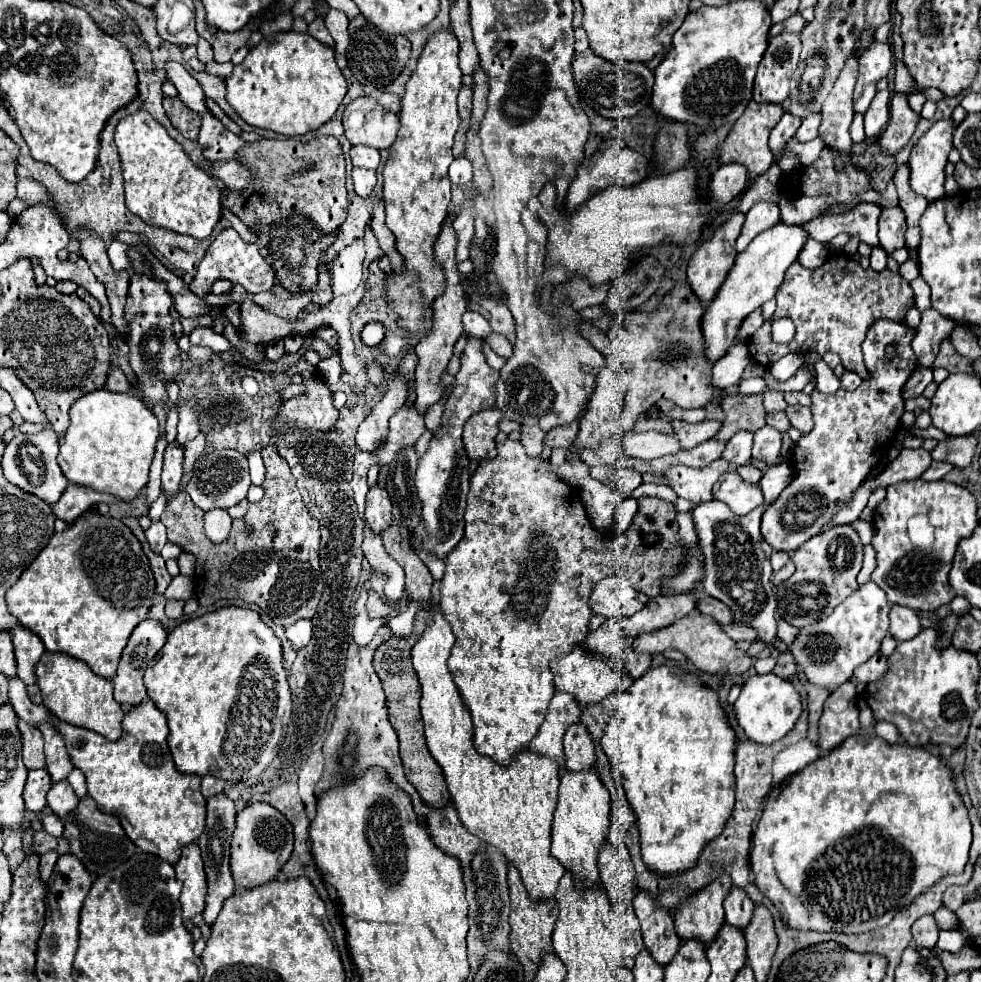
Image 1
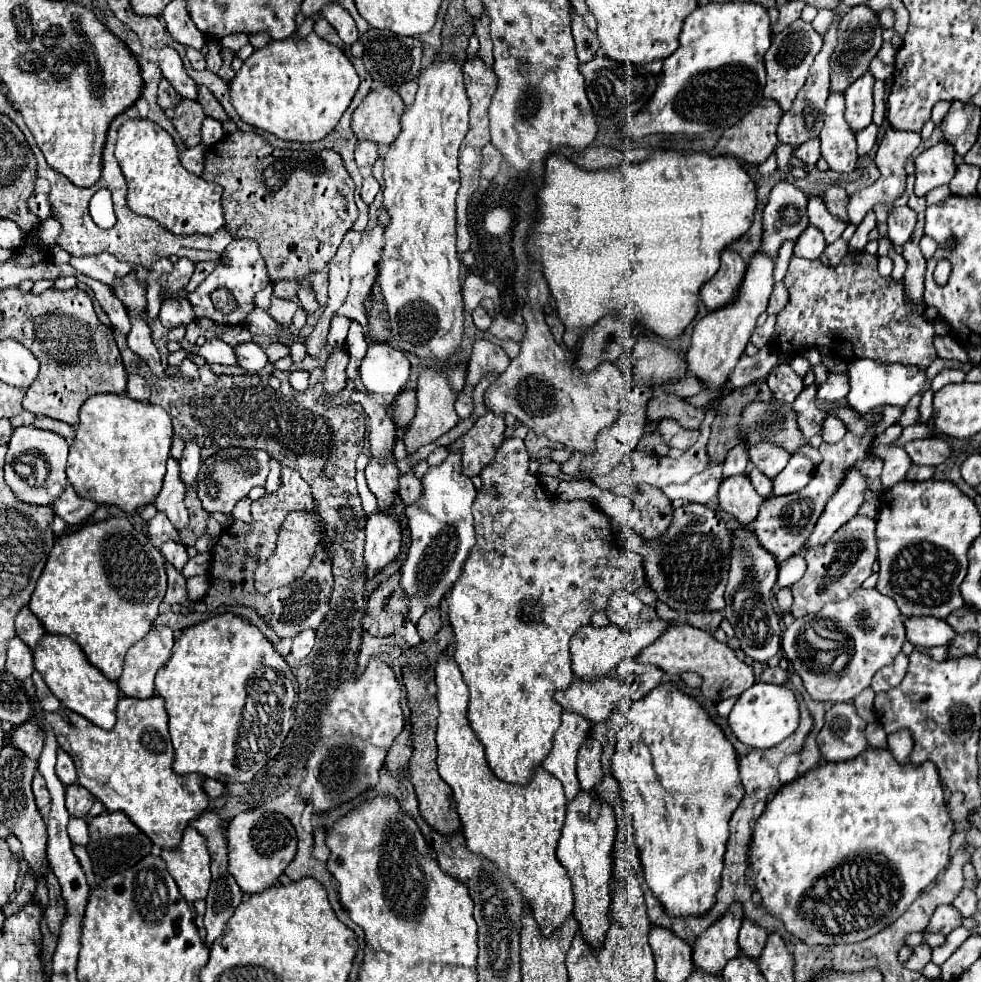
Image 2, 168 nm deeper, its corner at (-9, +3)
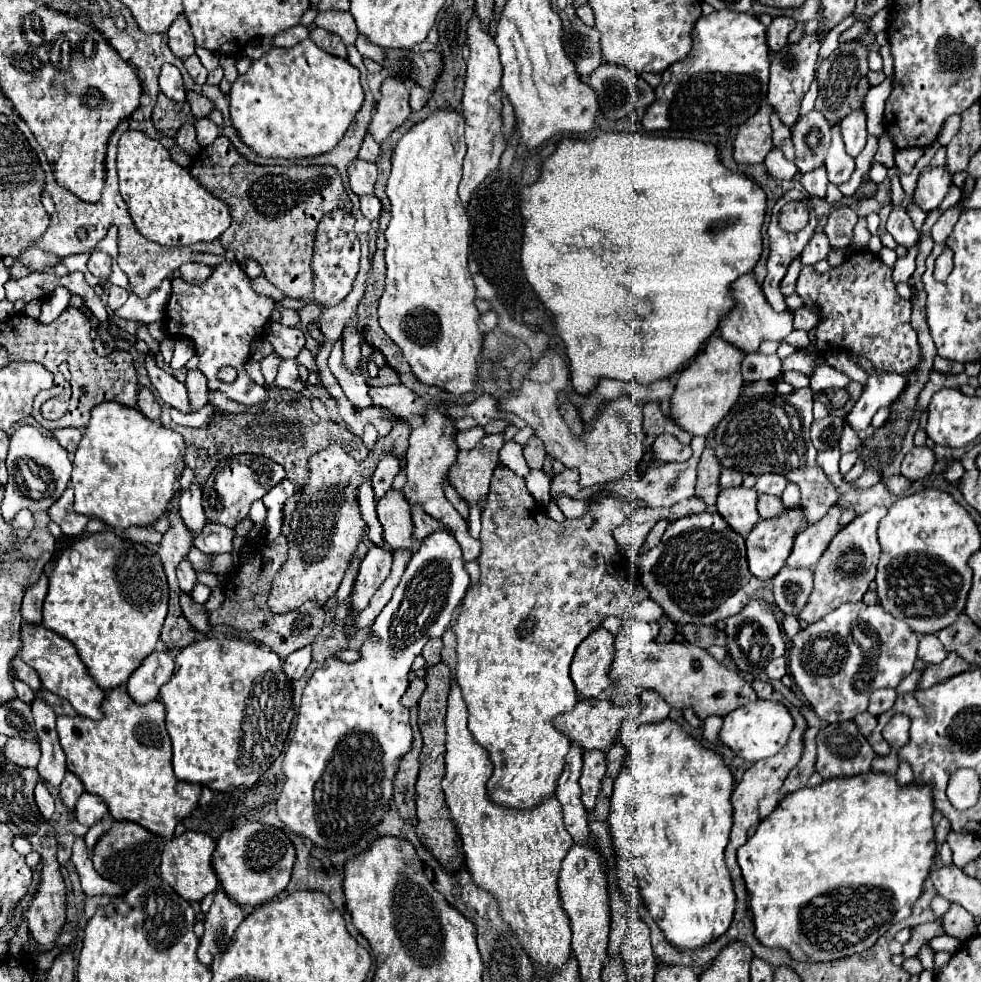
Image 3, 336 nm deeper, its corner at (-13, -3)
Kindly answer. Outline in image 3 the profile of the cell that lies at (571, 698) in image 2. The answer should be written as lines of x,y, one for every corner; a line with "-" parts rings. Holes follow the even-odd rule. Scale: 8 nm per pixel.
579,699
579,703
567,711
567,713
561,713
553,719
553,725
565,733
569,739
577,741
585,751
591,751
591,749
603,749
607,751
615,737
617,737
617,731
621,729
623,721
631,715
631,709
629,705
623,705
623,707
615,707
611,701
607,699

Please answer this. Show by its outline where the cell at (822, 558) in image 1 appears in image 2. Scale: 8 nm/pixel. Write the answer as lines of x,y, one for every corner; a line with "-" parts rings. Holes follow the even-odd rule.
855,515
837,535
837,539
829,539
829,543
821,547
813,547
805,551
807,571
805,575
791,587
793,591
793,605
791,615
793,617
805,617
809,613
821,611
829,601
847,599
855,589
861,587
861,583
873,573
871,567
877,559
877,545
875,545
875,519

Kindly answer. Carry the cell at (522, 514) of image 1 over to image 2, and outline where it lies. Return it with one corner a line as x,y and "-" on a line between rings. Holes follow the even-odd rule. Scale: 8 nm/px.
505,439
501,447
497,449
493,461
489,467
481,471
483,487
477,493
477,499
473,503
473,517
475,517
475,533
477,533
477,543
473,545
469,559
463,567
463,573
459,577
459,583
455,583
453,591
447,595
447,605
449,605
449,623
455,633
455,661
463,673
463,679
469,687
469,723
479,741
485,747
487,763
493,769
495,777
507,783
515,785
527,785
535,773
535,769
543,763
543,759
549,755
551,745
553,745
553,735
561,725
561,705
555,701
555,693
563,691
571,685
573,681
573,671
571,671
571,653
569,653
569,639
571,635
589,623
591,615
595,611
601,611
609,605
609,595
613,591
629,591
635,593
643,585
643,567
641,567
641,557
637,553
623,553
619,547
613,543
613,533
611,533
611,519
607,513
597,511
589,501
569,501
569,503
559,503
555,501
543,487
541,481
535,475
529,475
529,453
523,445
523,439

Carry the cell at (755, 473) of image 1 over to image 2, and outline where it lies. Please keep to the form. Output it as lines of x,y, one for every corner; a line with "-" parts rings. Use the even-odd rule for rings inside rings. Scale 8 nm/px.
753,469
751,473
749,473
749,479
751,479
751,483
753,483
753,487
755,487
755,491
763,497
763,499
769,499
773,493
771,493
771,487
773,487
773,483
771,483
771,479
769,477
765,477
761,471
757,471
757,469

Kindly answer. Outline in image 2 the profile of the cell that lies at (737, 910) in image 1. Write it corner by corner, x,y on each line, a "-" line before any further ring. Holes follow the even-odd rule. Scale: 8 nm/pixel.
749,919
743,921
743,927
739,931
739,947
741,951
749,957
749,959
755,959
759,961
761,957
761,951
765,947
765,941
767,941
767,933
765,929
761,929
759,925
751,923

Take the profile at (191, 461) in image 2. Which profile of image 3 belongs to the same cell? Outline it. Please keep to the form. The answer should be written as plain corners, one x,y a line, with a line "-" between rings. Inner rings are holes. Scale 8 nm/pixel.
193,481
187,489
181,489
179,493
179,513
189,527
193,535
199,535
199,531
205,525
205,513
201,505
201,487
197,481

